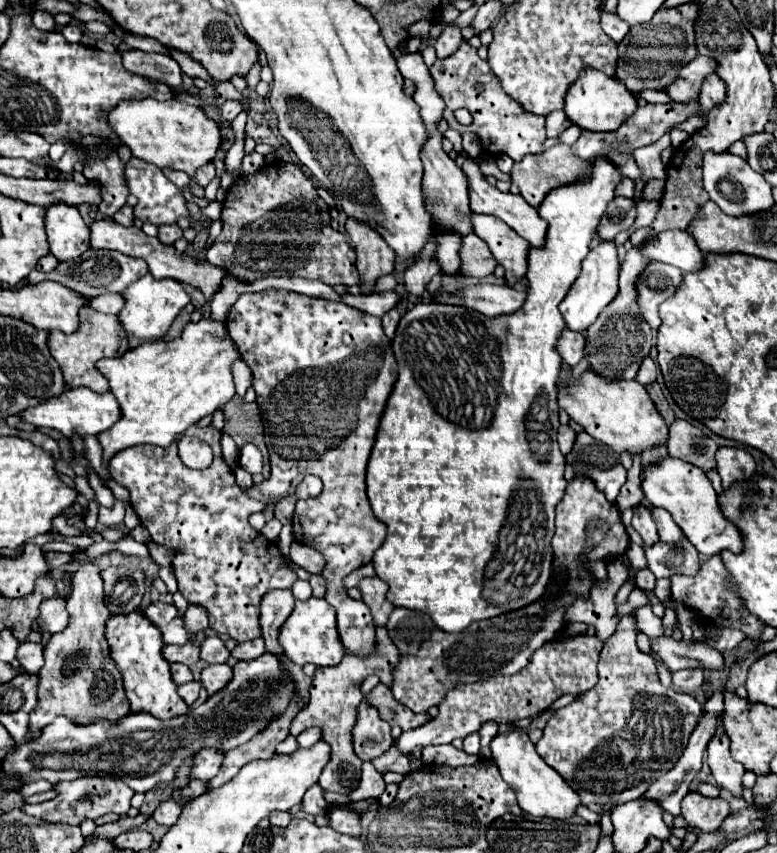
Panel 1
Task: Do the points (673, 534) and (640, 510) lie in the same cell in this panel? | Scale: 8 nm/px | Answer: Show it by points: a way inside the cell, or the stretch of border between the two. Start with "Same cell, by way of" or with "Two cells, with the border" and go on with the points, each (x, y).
Two cells, with the border (651, 507), (651, 513), (654, 517), (660, 540)

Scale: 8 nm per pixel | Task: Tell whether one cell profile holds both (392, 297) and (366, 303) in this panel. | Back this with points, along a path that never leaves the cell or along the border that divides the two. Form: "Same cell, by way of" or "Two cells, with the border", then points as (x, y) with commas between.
Same cell, by way of (379, 302)

